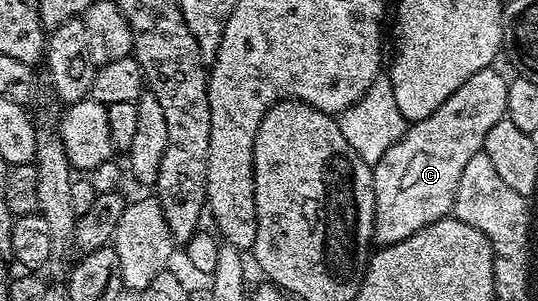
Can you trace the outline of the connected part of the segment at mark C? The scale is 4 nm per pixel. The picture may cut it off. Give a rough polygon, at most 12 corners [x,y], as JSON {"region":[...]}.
{"region":[[467,77],[372,164],[373,237],[452,212],[459,177],[506,118],[509,79]]}

